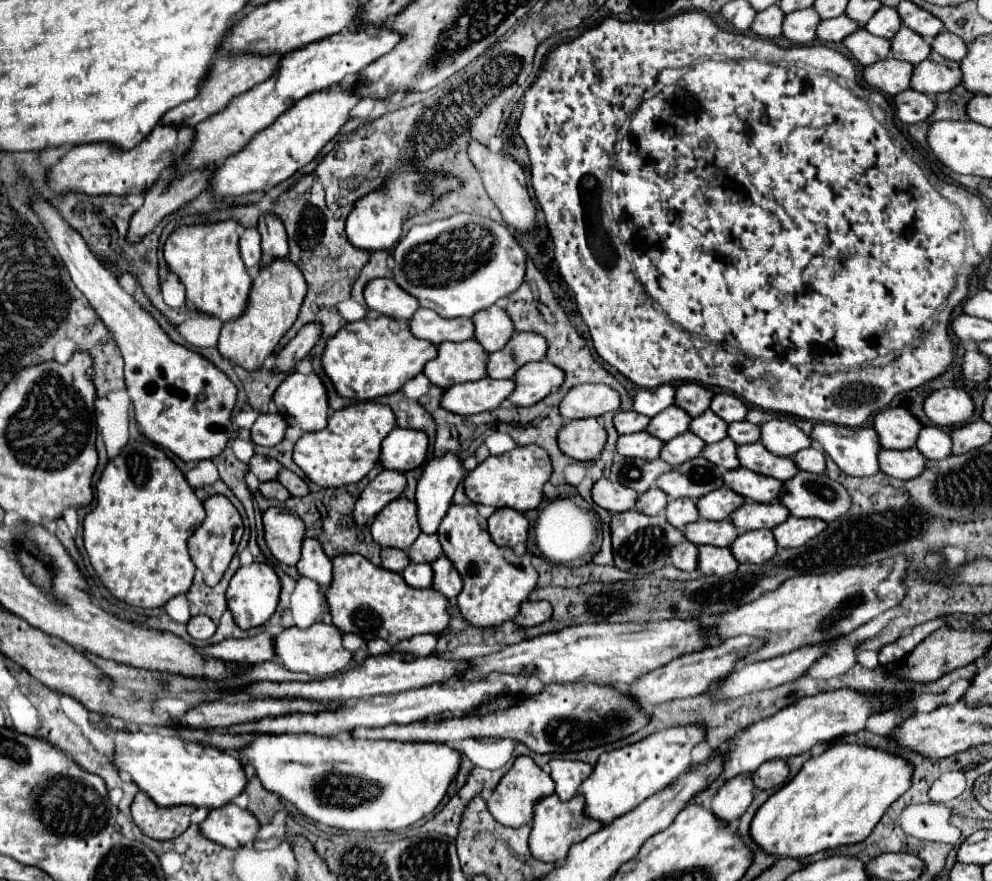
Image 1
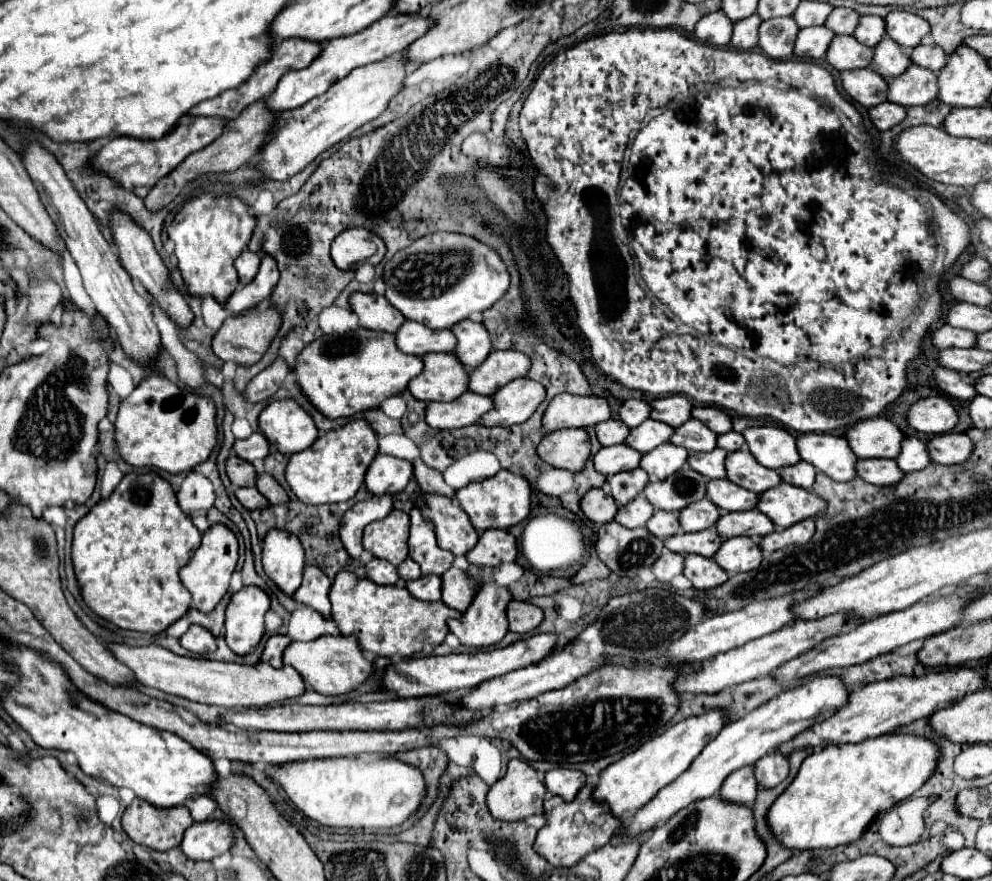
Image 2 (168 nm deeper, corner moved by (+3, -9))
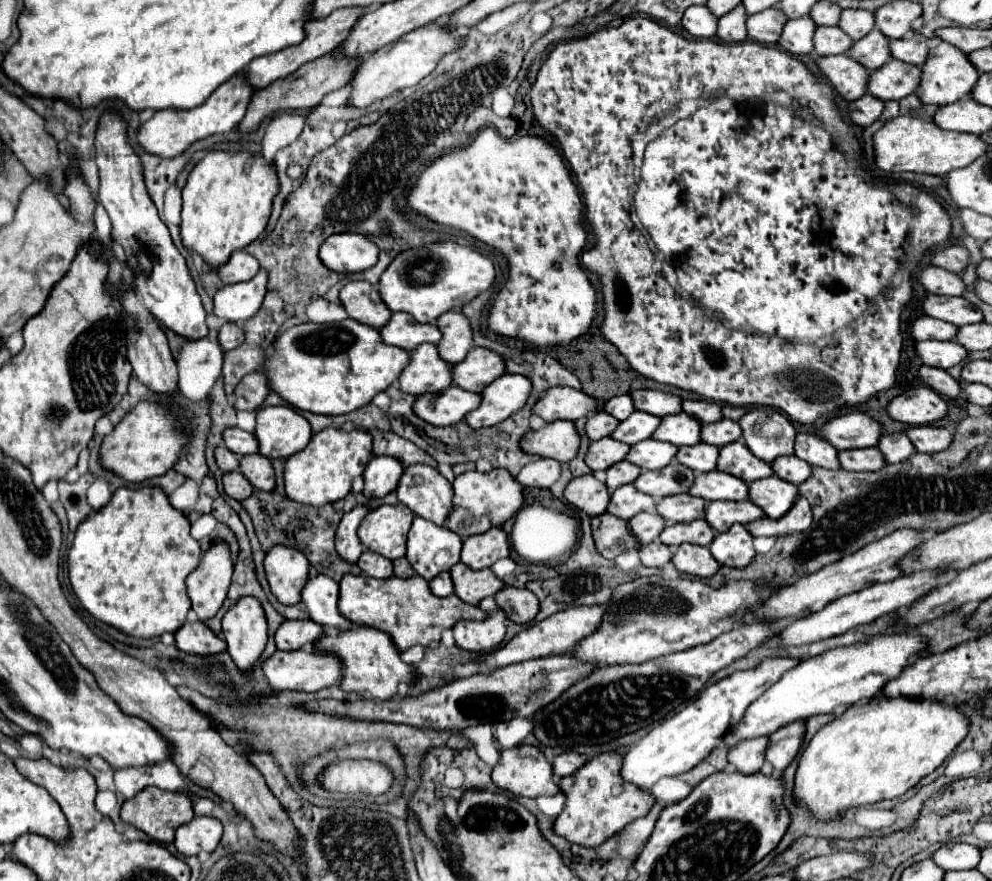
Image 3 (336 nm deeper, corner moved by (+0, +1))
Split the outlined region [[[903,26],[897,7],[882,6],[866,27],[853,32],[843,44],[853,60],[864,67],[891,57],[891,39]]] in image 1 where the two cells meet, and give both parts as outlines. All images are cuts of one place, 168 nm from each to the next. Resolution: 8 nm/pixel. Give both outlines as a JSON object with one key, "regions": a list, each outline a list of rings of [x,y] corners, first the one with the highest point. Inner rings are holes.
{"regions":[[[[882,6],[870,17],[865,29],[874,36],[891,40],[902,26],[897,7]]],[[[865,27],[853,32],[843,44],[853,60],[864,67],[891,57],[891,40],[870,34]]]]}

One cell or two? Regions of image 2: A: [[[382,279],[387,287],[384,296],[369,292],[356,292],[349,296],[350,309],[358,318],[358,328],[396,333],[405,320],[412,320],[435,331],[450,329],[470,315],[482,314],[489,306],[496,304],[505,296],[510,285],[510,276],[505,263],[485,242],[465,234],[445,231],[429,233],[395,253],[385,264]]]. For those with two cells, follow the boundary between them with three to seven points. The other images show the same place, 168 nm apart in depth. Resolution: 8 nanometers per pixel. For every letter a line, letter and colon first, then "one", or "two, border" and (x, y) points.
A: two, border (384, 295), (386, 300), (405, 319)

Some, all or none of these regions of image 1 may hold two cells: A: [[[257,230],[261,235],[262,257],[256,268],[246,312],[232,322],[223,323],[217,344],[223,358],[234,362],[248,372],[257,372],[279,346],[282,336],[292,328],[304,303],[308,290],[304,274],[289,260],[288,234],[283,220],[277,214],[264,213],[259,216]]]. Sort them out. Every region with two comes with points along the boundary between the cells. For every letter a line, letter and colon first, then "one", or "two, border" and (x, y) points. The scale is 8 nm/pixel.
A: two, border (287, 256), (277, 257), (265, 266), (259, 267)

